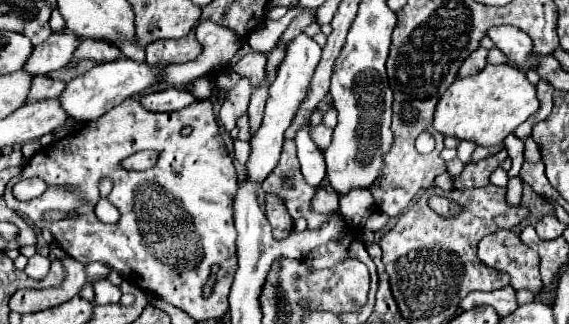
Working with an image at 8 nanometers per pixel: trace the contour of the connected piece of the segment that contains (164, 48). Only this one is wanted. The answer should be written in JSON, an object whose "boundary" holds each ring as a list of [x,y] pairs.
{"boundary":[[[191,30],[185,38],[179,40],[157,40],[147,46],[147,64],[179,64],[195,60],[203,46],[195,40],[195,30]]]}

